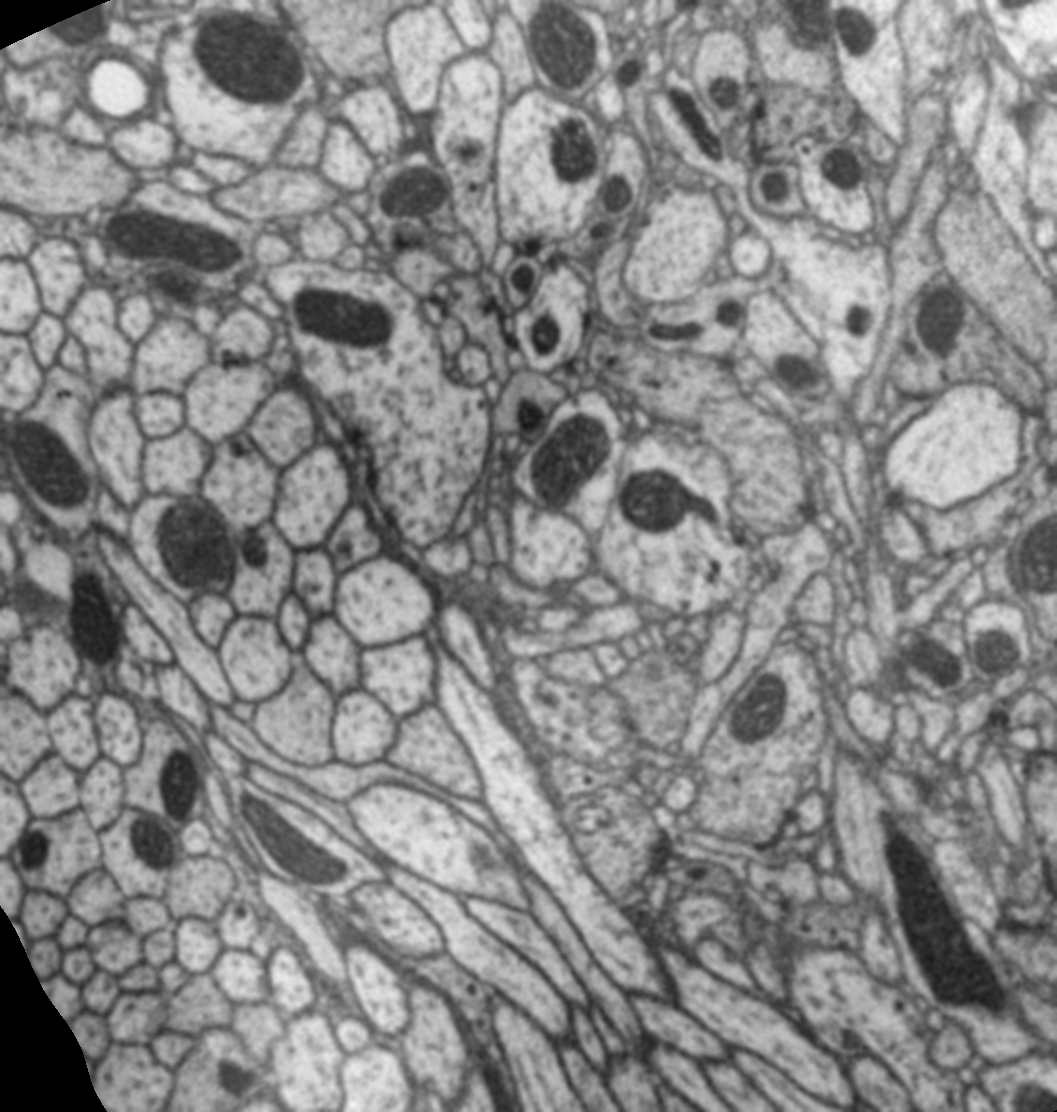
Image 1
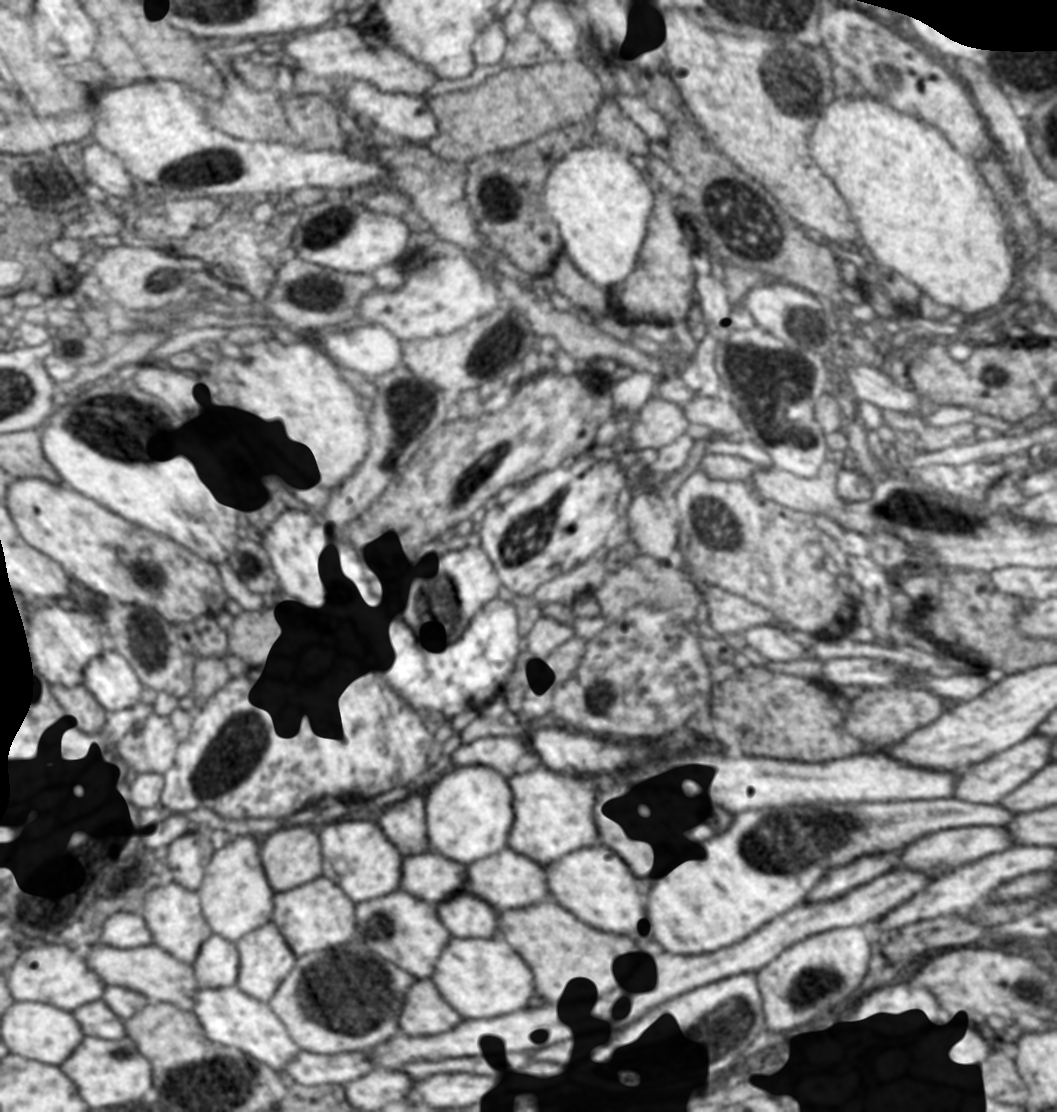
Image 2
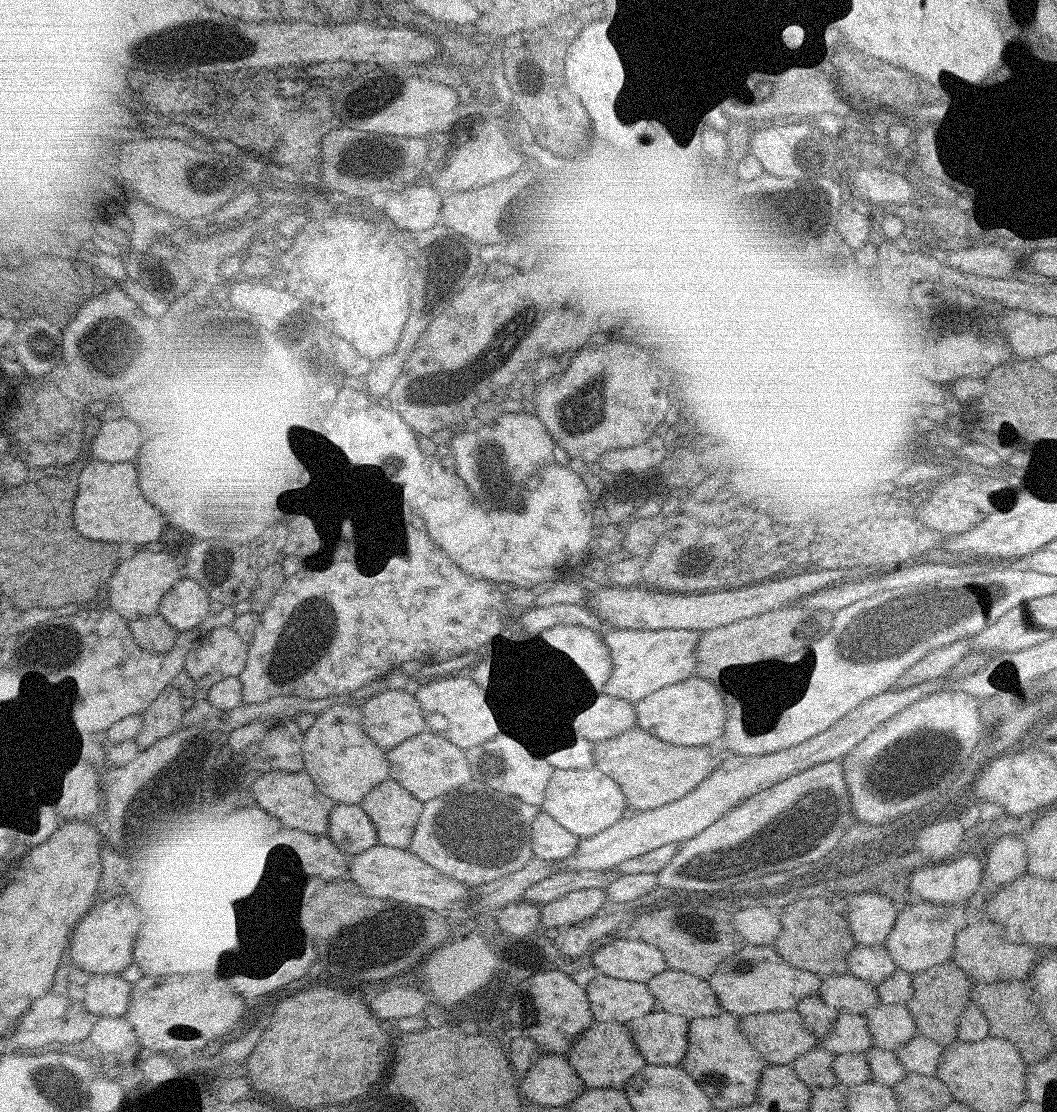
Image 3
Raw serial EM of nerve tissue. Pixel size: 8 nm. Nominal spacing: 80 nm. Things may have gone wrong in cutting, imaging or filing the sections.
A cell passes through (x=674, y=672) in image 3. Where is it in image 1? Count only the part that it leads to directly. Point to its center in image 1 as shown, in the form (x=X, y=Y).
(x=399, y=675)

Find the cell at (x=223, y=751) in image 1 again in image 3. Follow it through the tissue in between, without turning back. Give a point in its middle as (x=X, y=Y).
(x=632, y=887)

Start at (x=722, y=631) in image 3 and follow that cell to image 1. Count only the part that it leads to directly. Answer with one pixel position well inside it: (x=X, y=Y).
(x=428, y=749)

